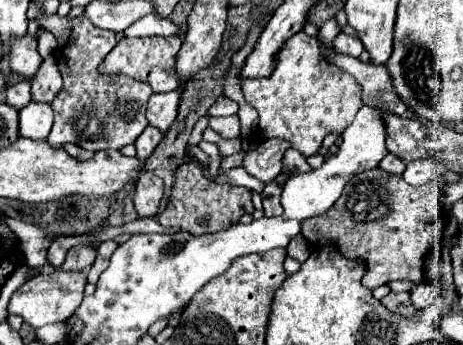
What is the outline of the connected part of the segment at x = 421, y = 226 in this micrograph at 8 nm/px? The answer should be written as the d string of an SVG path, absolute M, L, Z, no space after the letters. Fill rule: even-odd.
M380 167L354 175L344 187L344 195L330 207L328 213L304 219L302 235L314 245L338 245L344 255L360 257L368 263L368 271L362 283L370 289L396 281L410 279L422 281L424 255L440 237L440 183L432 181L424 187L412 187L404 183L402 175L388 173ZM398 213L408 213L408 219L398 219Z

